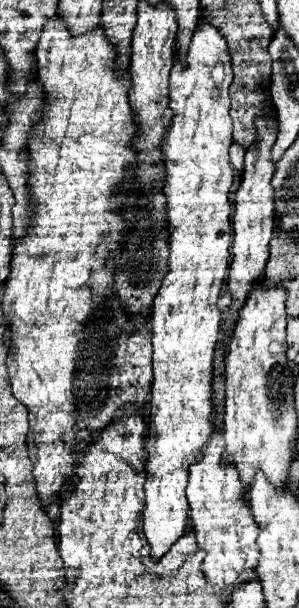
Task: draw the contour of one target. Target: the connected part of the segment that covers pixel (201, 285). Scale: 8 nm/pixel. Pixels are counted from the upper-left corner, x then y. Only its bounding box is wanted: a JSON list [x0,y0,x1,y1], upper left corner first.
[144,16,234,558]

